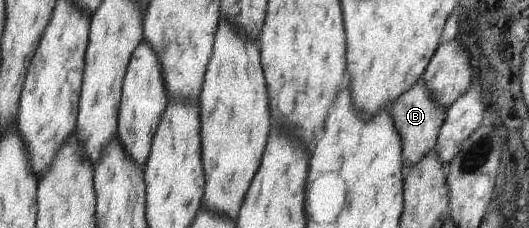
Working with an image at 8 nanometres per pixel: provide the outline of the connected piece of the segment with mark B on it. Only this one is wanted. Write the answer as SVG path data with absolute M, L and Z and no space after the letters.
M419 80L407 92L392 101L386 110L393 119L394 129L401 139L401 155L405 170L416 165L434 148L442 120L444 119L445 109L441 109L431 100L431 97L424 90L424 84Z

